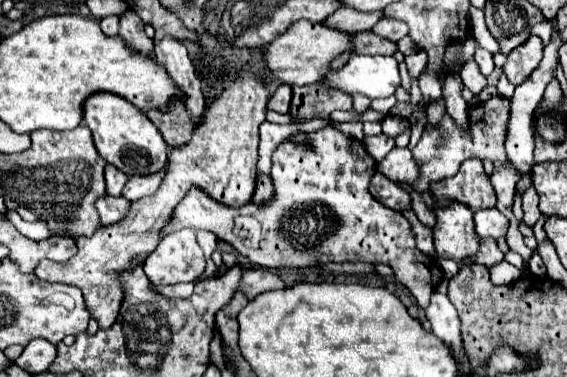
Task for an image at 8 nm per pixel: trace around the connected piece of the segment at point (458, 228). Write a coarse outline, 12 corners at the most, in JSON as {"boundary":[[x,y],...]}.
{"boundary":[[431,190],[419,194],[437,216],[437,258],[455,260],[479,252],[469,206],[453,200],[437,206]]}

